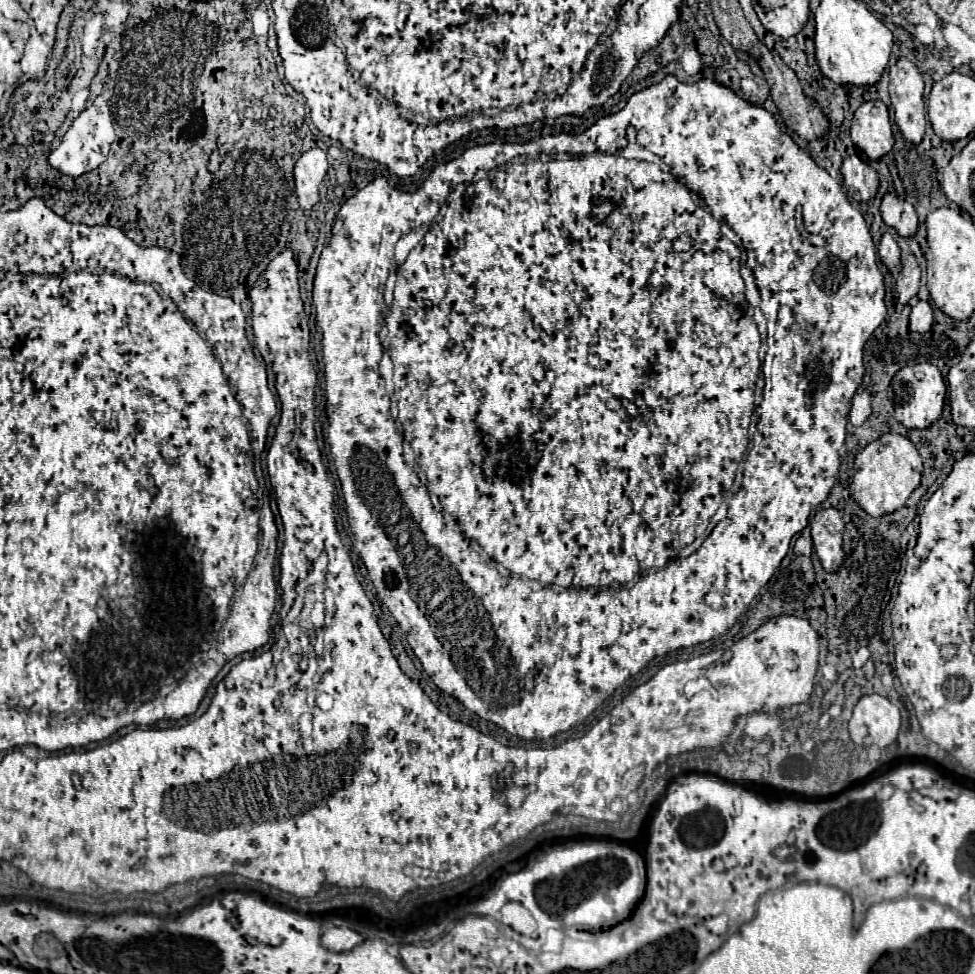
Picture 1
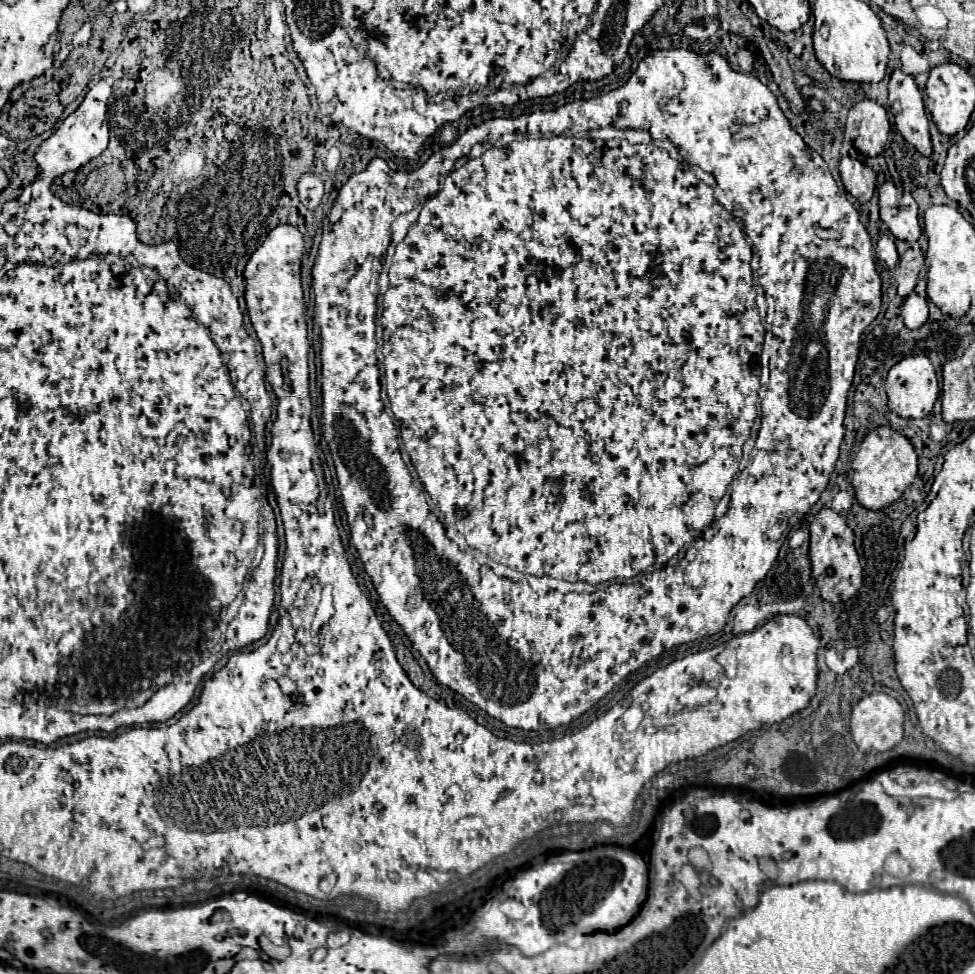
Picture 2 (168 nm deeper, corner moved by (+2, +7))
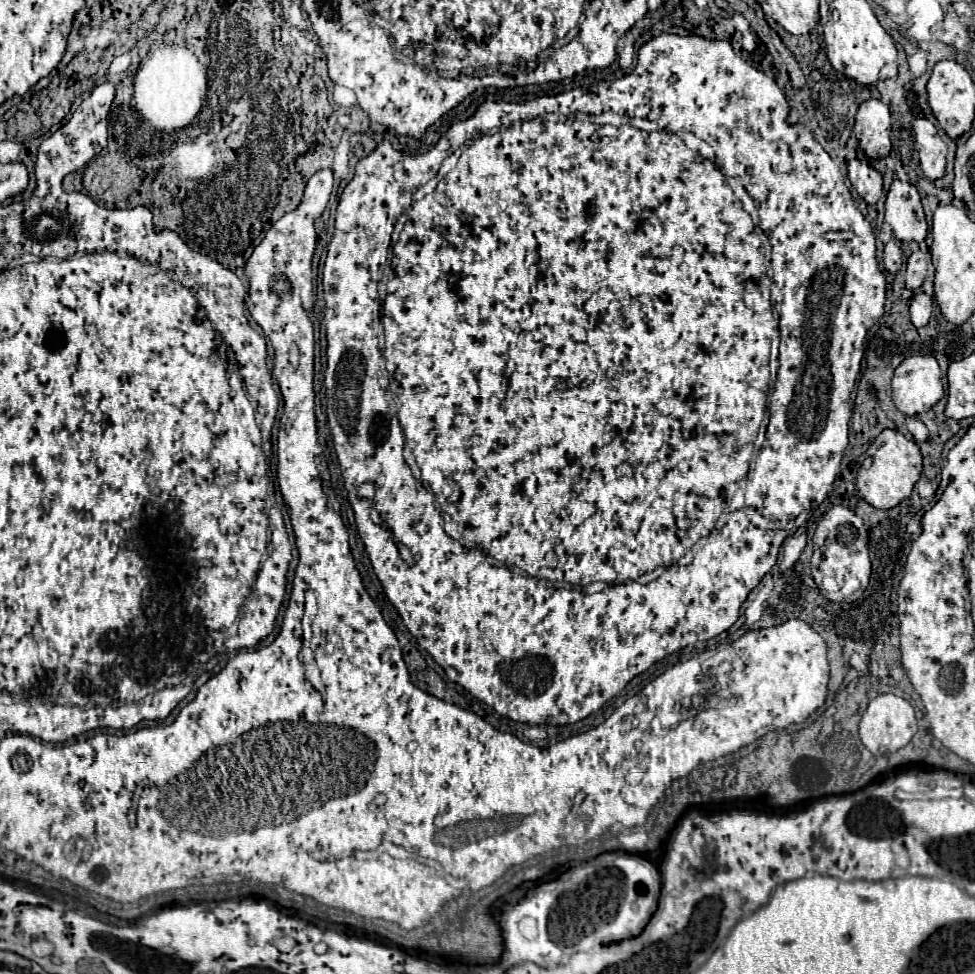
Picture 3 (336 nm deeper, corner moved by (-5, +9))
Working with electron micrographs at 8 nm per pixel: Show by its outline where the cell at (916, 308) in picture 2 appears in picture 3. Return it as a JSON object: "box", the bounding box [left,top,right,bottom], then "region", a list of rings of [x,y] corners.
{"box":[909,290,933,326],"region":[[[917,290],[913,300],[911,300],[911,306],[909,306],[909,312],[911,312],[911,322],[913,326],[925,326],[931,318],[931,310],[933,310],[933,298],[927,296],[925,292]]]}

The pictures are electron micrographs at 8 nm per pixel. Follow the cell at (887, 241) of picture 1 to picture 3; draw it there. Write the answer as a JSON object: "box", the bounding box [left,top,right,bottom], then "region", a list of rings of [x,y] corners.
{"box":[883,240,903,274],"region":[[[895,240],[885,244],[885,252],[883,252],[883,266],[889,274],[897,274],[899,268],[903,264],[903,252],[899,248],[899,244]]]}

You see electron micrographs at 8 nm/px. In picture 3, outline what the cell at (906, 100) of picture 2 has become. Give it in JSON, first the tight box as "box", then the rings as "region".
{"box":[913,106,947,180],"region":[[[913,106],[913,112],[917,112],[913,130],[915,130],[915,148],[919,152],[921,170],[929,180],[939,180],[945,176],[947,146],[937,134],[937,128],[933,126],[933,122],[929,122],[923,114],[919,114],[915,106]]]}

